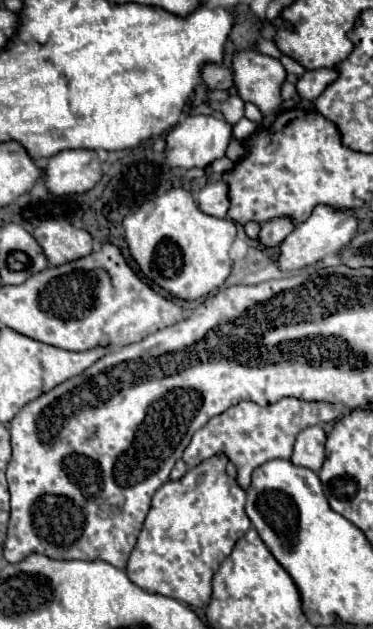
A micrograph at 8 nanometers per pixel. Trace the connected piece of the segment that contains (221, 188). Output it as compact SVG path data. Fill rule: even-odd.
M214 181L214 183L208 183L200 193L198 193L198 207L200 211L204 211L206 215L212 215L212 217L226 217L226 211L228 211L228 187L226 183L222 181Z

